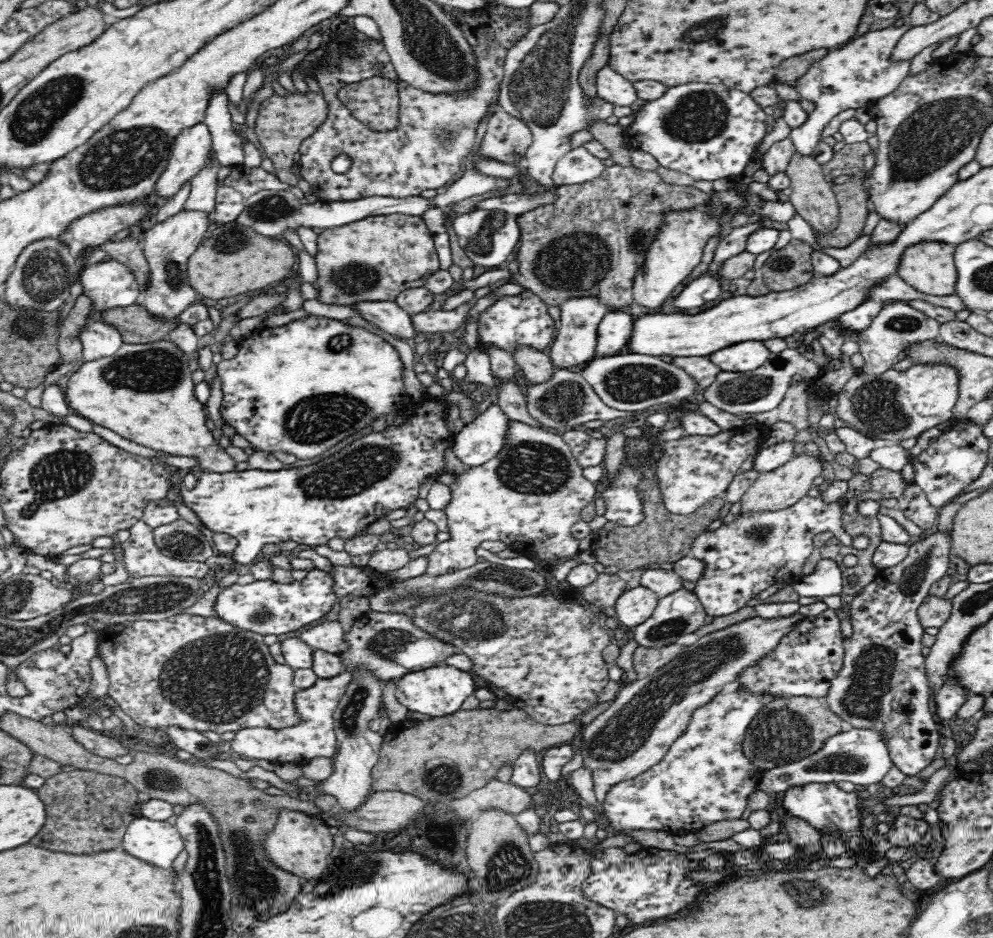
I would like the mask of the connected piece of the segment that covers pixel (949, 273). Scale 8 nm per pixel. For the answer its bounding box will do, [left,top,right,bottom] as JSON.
[896,240,957,297]

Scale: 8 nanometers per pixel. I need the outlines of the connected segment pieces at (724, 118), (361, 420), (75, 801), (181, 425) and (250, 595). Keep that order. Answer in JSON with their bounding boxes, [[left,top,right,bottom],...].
[[623,82,766,182],[217,316,418,460],[32,769,142,854],[64,340,237,474],[213,570,338,636]]

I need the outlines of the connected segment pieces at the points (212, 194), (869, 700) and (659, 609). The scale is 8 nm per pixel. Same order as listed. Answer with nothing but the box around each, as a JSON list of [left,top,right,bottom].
[[183,161,221,213],[825,531,951,776],[634,587,708,648]]

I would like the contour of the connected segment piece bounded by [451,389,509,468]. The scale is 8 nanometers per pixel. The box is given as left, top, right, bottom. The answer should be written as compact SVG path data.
M487 390L491 402L472 424L464 426L454 437L452 450L460 462L470 467L483 465L500 452L507 436L509 419L494 401L494 390Z

